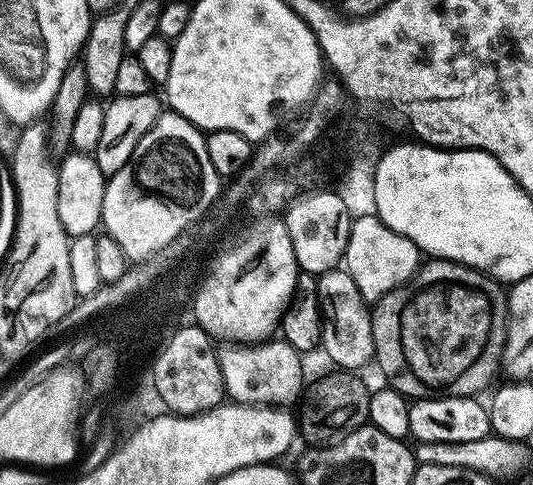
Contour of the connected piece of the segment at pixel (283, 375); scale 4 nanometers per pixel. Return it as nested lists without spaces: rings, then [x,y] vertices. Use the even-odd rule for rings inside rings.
[[[270,338],[248,346],[225,346],[218,351],[217,357],[230,401],[254,406],[290,406],[302,399],[307,384],[301,369],[303,356],[283,338]]]

